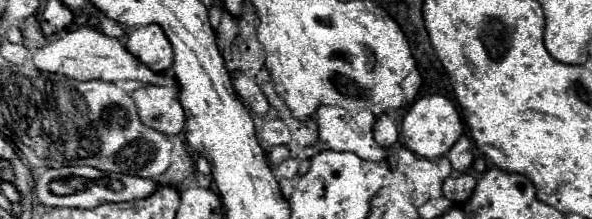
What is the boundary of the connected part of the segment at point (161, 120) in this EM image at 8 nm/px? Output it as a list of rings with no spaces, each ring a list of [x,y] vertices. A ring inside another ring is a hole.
[[[145,85],[131,93],[137,103],[139,117],[151,129],[165,135],[177,135],[185,125],[183,109],[177,101],[175,87],[167,85]]]

